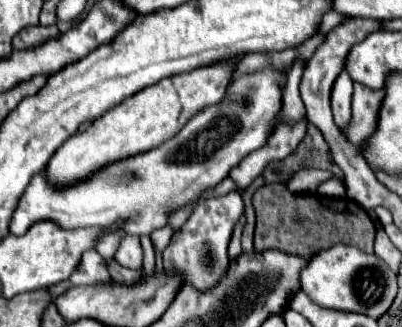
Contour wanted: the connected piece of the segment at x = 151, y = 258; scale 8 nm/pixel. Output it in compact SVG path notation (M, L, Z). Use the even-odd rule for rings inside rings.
M147 243L147 245L143 247L143 251L145 251L145 257L143 257L143 271L145 271L145 273L153 273L153 271L155 271L155 253L153 253L151 243Z

